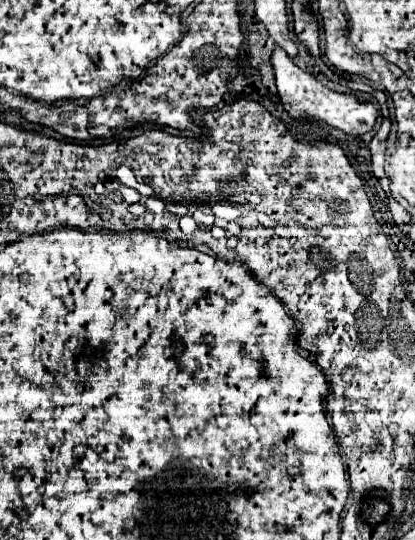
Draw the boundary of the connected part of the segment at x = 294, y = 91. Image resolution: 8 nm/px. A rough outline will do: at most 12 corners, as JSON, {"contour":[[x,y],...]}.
{"contour":[[281,48],[271,60],[293,120],[327,122],[351,138],[377,108],[325,88]]}

